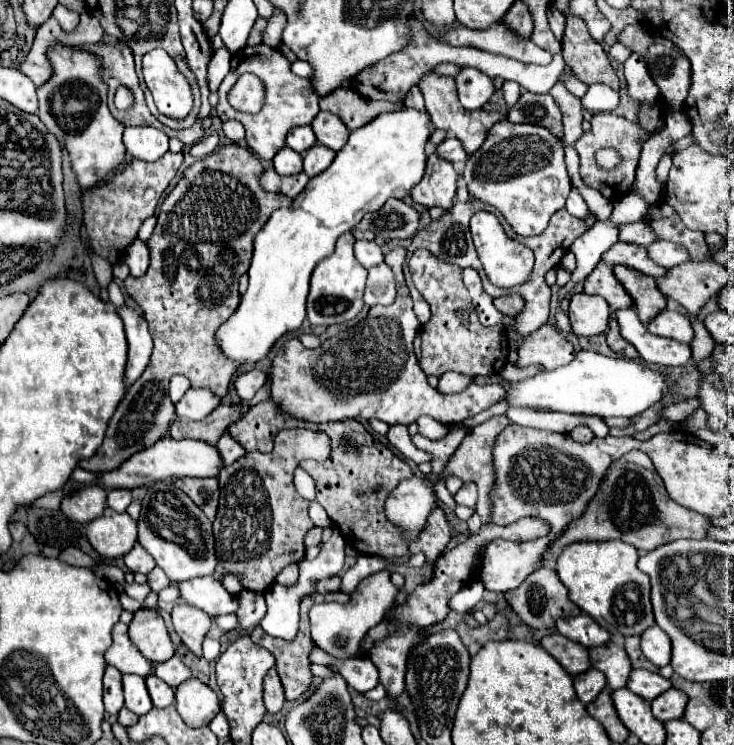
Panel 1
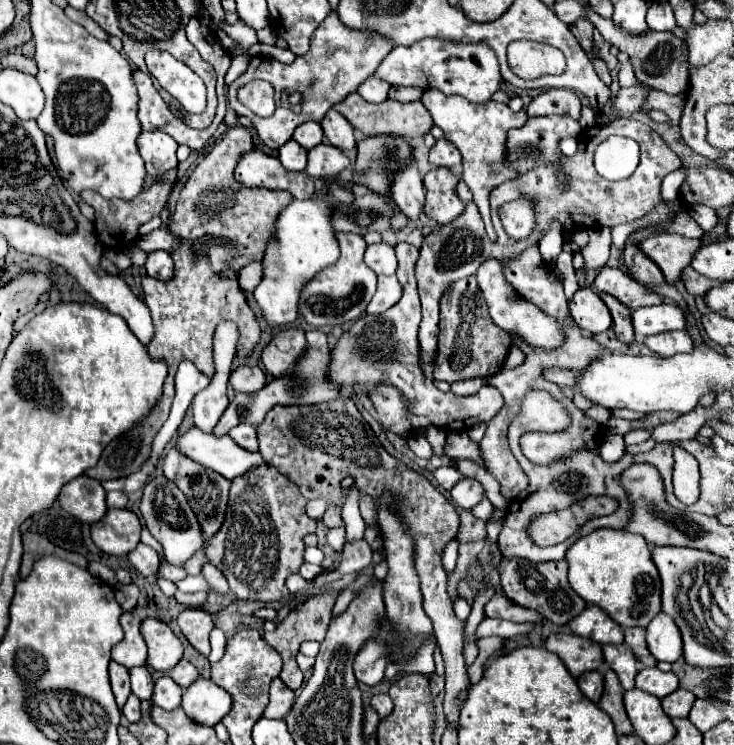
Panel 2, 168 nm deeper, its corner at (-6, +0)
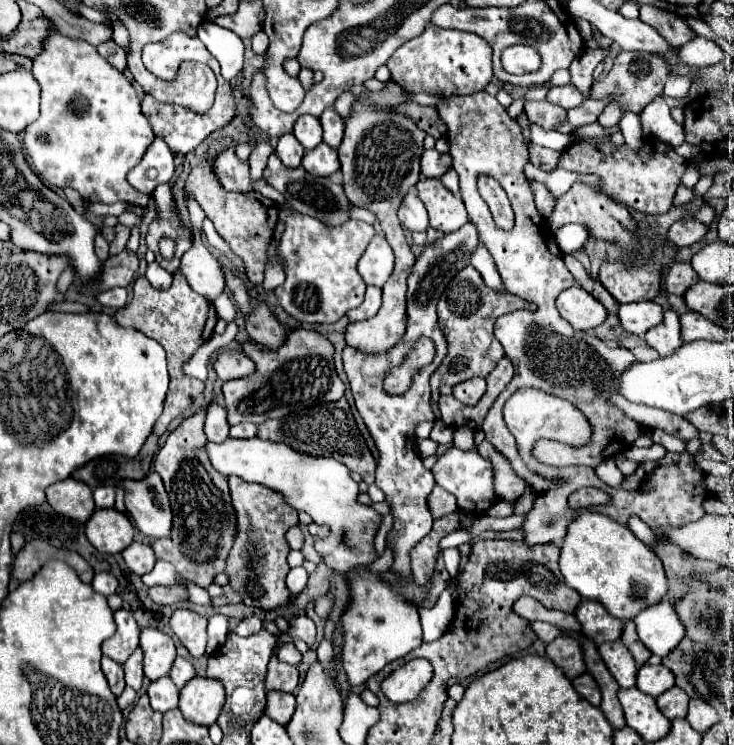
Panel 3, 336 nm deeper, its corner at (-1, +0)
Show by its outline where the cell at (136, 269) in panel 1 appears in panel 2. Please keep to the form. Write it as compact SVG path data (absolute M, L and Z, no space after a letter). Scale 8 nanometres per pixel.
M150 251L146 259L146 275L168 281L172 277L172 259L166 251Z

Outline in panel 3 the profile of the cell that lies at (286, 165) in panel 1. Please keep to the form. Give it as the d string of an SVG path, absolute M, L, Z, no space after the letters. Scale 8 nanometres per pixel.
M293 133L281 135L277 139L275 155L281 159L283 165L287 165L287 167L299 167L301 159L303 159L303 153L305 153L305 147L295 139Z

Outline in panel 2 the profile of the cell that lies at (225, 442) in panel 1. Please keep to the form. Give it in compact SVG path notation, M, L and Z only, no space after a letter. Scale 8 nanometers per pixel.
M236 425L228 433L236 445L240 445L246 451L258 451L258 439L256 439L256 427L254 425Z

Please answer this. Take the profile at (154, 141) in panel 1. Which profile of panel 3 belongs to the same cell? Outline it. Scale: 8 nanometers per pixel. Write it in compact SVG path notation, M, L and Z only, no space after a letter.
M155 137L155 141L149 145L143 161L127 173L127 181L137 191L143 191L147 195L151 193L151 189L155 189L155 185L167 183L171 181L171 177L173 177L173 151L159 137Z

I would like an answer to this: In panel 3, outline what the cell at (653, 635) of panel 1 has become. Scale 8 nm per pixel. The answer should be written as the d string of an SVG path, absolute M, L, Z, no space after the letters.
M667 599L643 609L633 621L637 625L639 639L659 657L665 657L671 649L675 649L685 635L685 627Z

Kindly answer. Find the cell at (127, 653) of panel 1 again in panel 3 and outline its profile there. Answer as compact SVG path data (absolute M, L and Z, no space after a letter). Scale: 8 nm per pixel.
M127 609L115 611L113 617L115 617L117 631L101 643L101 649L103 649L103 655L123 665L127 657L135 651L135 645L139 645L139 625Z

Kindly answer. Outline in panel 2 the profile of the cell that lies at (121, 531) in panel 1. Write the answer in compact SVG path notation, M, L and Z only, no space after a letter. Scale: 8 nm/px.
M110 509L92 525L92 541L108 555L128 555L140 543L140 519L130 509Z

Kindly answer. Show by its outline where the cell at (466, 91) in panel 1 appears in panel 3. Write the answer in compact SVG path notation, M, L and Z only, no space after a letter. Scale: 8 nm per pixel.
M429 25L419 37L403 43L387 61L391 77L409 93L429 95L471 95L483 91L493 77L491 69L491 45L475 33L441 29Z

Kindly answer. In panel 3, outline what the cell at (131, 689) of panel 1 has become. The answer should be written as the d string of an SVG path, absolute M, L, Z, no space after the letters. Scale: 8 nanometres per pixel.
M137 647L133 651L133 655L125 661L123 669L125 669L127 685L133 687L135 691L139 691L141 683L143 683L143 653L141 653L141 647Z

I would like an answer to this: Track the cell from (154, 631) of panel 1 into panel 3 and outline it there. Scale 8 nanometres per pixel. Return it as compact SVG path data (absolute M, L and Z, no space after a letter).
M143 629L141 631L141 649L145 653L143 671L145 677L151 681L157 681L165 677L171 671L171 665L175 661L175 645L169 635L165 635L159 629Z

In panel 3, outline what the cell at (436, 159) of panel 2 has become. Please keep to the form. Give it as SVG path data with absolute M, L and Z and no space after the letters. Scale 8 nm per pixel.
M427 149L421 157L421 175L439 179L447 169L451 169L451 157L435 149Z

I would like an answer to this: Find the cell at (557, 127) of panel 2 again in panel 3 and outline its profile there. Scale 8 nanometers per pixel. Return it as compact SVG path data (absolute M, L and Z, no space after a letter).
M543 99L543 101L525 101L525 113L527 113L529 121L541 125L543 129L551 129L551 127L555 127L555 121L559 121L559 117L563 117L565 109Z

